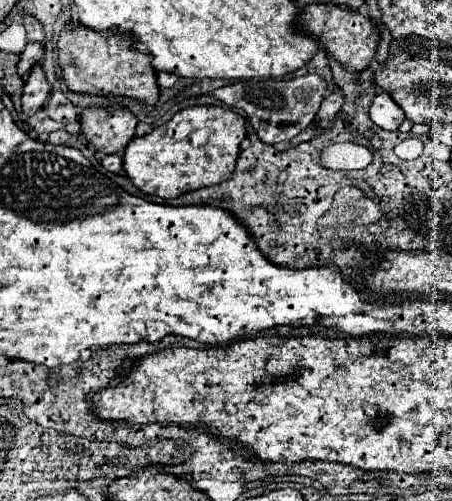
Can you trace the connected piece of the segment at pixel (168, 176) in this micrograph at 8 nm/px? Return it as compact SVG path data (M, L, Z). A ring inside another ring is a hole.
M195 105L181 109L171 121L153 129L143 137L133 137L123 155L123 169L127 177L145 193L173 199L181 193L201 189L227 181L235 169L239 157L239 143L245 137L243 115L217 105ZM199 129L211 129L203 145L191 141L191 133Z

